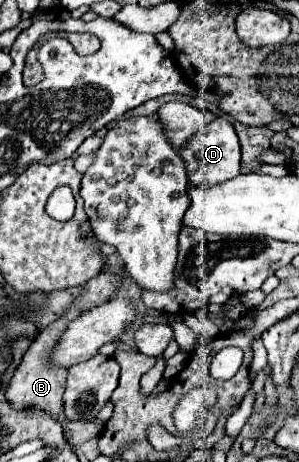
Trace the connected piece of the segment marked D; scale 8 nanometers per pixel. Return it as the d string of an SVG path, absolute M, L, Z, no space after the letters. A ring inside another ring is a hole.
M216 117L206 127L206 131L200 131L198 135L194 135L194 139L190 139L188 145L180 149L180 155L186 159L186 171L188 171L190 185L218 185L240 173L238 135L232 123L226 121L224 117Z

